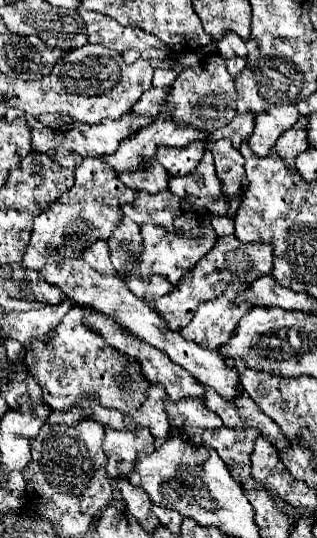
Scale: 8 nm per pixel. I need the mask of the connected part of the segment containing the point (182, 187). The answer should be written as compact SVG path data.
M206 150L202 160L198 162L198 166L186 176L170 178L168 180L168 188L172 190L172 194L176 194L180 198L184 198L188 194L210 196L210 198L220 196L220 180L216 178L216 172L214 172L212 154Z

